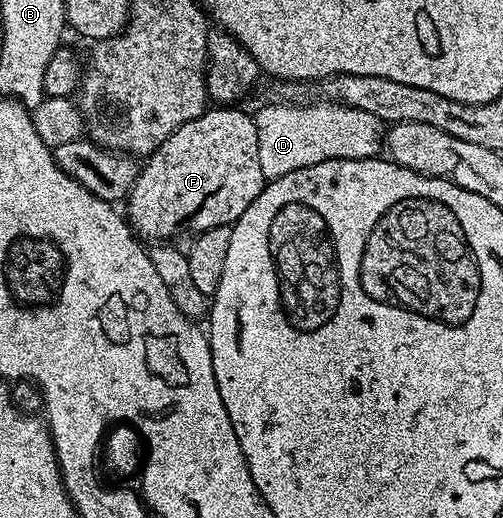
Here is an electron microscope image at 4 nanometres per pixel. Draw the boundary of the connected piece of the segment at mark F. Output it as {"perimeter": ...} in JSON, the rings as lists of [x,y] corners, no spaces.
{"perimeter":[[[241,108],[206,109],[144,159],[127,199],[127,221],[134,235],[161,244],[184,230],[196,236],[216,226],[232,226],[247,212],[267,180],[259,168],[253,114],[237,109]]]}

